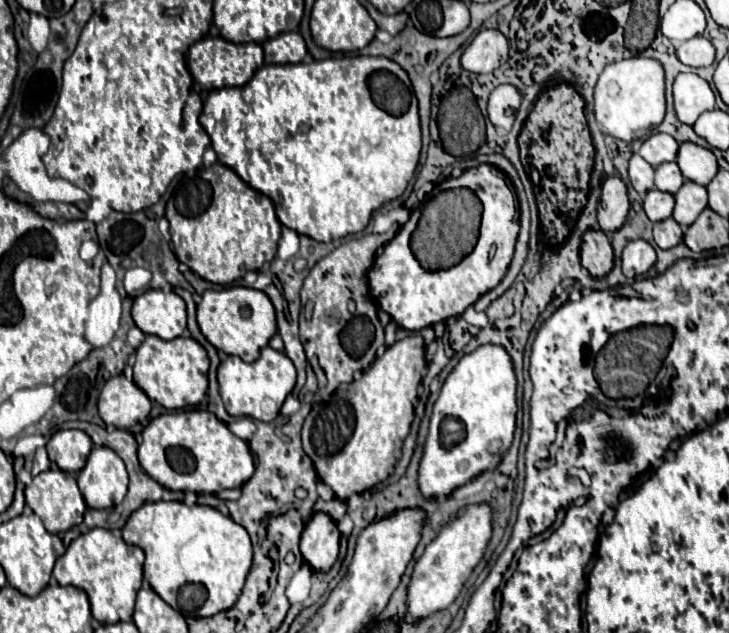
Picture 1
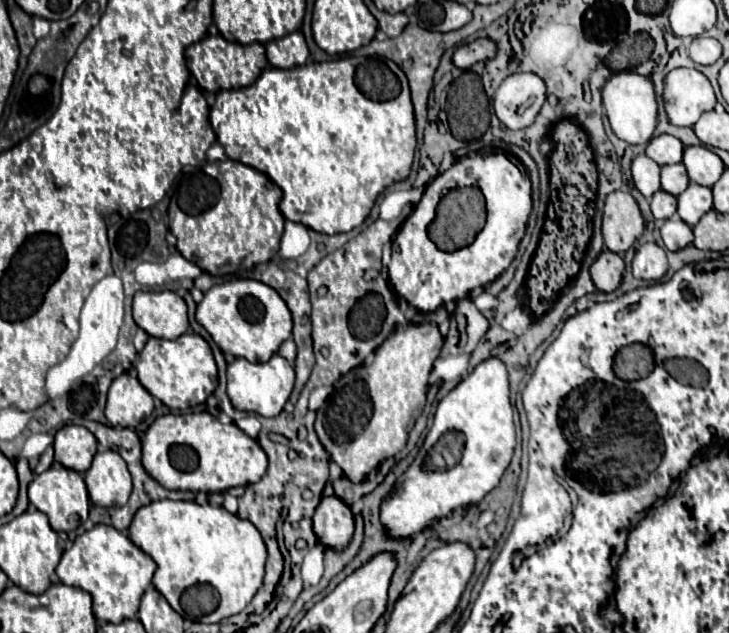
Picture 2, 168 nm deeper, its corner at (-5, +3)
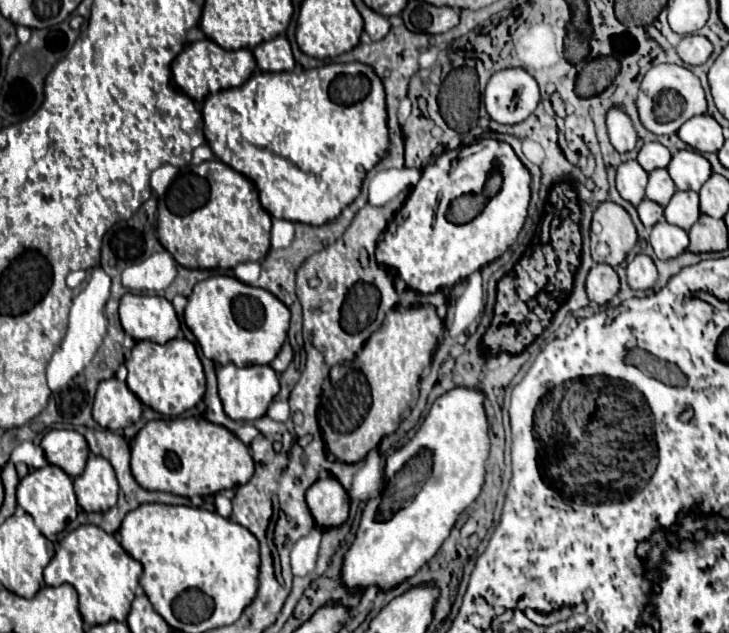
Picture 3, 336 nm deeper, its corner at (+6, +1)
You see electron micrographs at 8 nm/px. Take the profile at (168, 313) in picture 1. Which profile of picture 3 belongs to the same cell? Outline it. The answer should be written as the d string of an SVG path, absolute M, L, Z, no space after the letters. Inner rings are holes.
M126 293L120 299L120 323L136 341L166 343L180 331L180 321L172 303L158 295Z

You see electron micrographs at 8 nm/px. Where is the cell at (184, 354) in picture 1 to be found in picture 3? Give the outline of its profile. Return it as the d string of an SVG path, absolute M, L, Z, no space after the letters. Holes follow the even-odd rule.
M172 339L164 345L152 341L138 341L126 361L128 367L128 389L150 409L162 415L180 415L186 409L198 405L206 391L204 369L198 359L196 347L188 339Z

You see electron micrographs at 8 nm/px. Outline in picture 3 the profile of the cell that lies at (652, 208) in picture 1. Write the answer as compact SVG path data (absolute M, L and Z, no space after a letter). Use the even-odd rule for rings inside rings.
M644 199L636 209L638 209L640 221L644 223L644 227L656 225L662 219L662 215L664 215L664 209L658 203L652 203L650 199Z

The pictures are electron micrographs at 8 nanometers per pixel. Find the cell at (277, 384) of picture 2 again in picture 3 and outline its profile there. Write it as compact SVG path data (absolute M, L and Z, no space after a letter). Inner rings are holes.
M224 365L218 367L218 393L224 405L224 411L234 421L254 421L260 419L270 401L276 397L280 385L278 375L270 365L250 365L250 367L236 367L236 365Z

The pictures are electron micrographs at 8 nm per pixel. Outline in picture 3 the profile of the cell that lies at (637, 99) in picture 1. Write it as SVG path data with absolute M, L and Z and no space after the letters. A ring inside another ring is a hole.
M610 109L606 125L608 125L610 141L618 153L626 153L636 147L636 131L626 113L622 113L618 109Z

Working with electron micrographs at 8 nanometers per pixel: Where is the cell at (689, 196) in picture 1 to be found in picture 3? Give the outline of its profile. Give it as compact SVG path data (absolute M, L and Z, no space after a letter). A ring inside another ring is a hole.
M676 191L670 203L664 207L664 217L670 225L676 225L684 231L690 231L690 227L700 217L698 209L698 193L694 191Z

